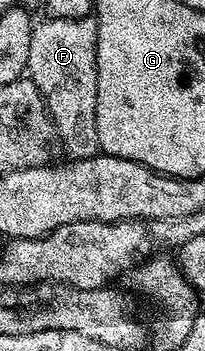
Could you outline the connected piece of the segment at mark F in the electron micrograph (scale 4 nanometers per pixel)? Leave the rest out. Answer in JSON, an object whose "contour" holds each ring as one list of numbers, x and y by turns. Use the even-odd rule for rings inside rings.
{"contour":[[47,16,33,26,28,43,28,63,26,73,28,80,36,83,40,95,44,99,46,109,54,124,57,140,62,141,62,149,67,158,83,161,89,157,97,157,100,153,98,132,96,131,96,35,98,23,93,16,77,17,76,19,60,19]]}

